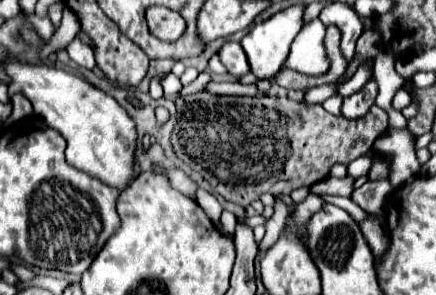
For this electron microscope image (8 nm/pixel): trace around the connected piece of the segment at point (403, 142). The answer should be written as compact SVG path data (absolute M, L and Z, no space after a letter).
M387 129L373 145L373 150L379 154L393 155L391 157L391 185L401 187L415 179L419 173L419 161L415 155L415 139L407 129Z

